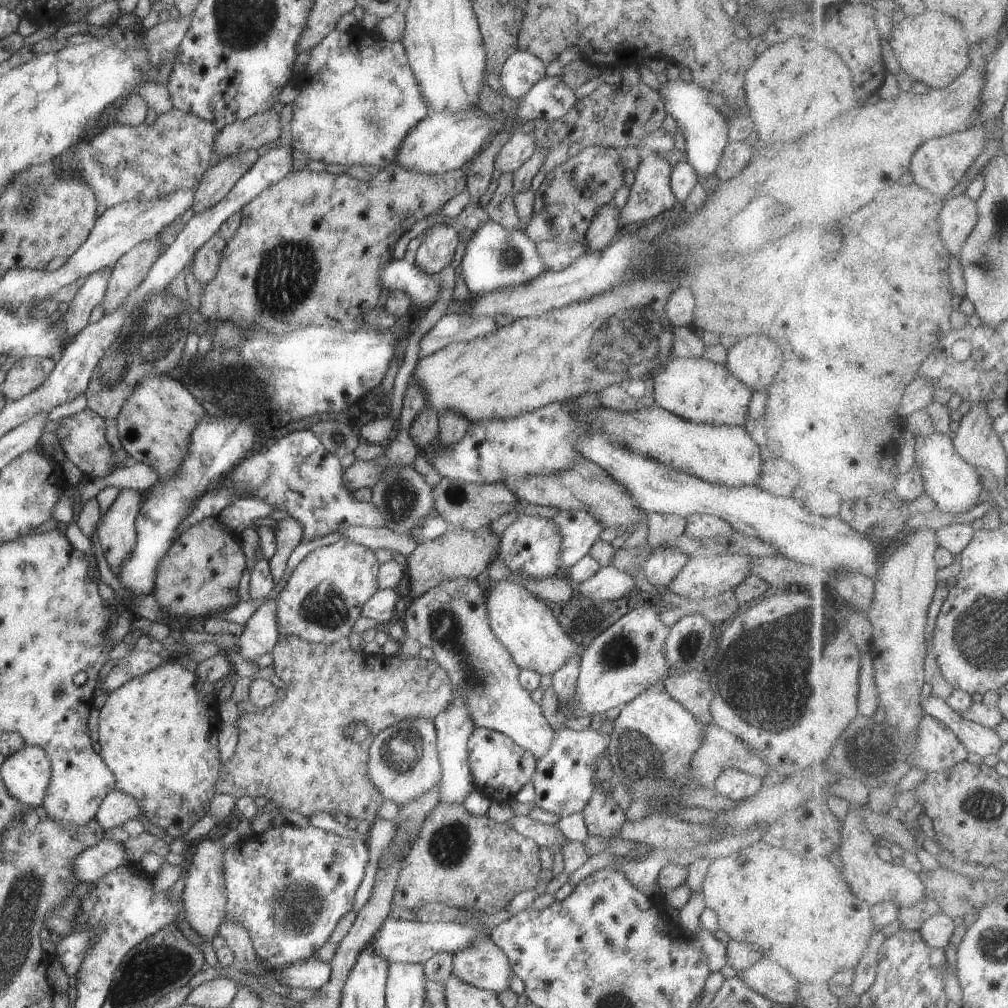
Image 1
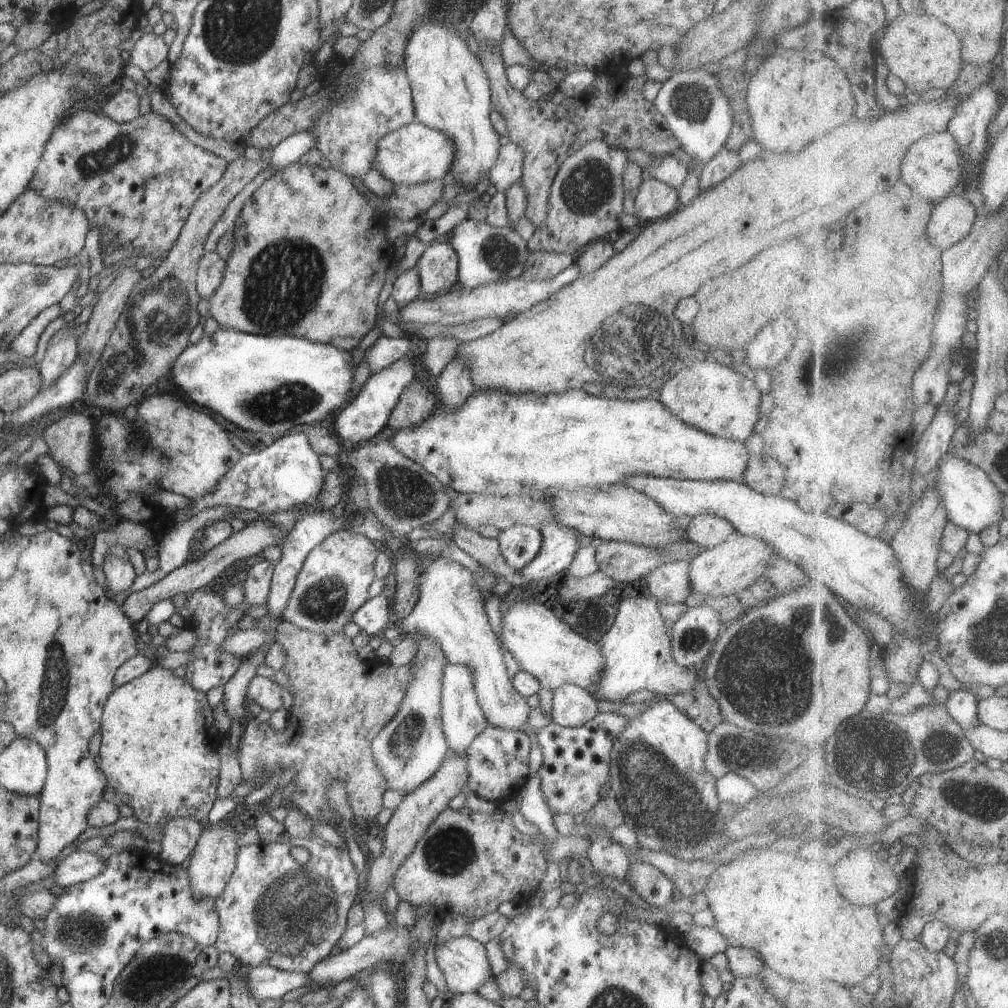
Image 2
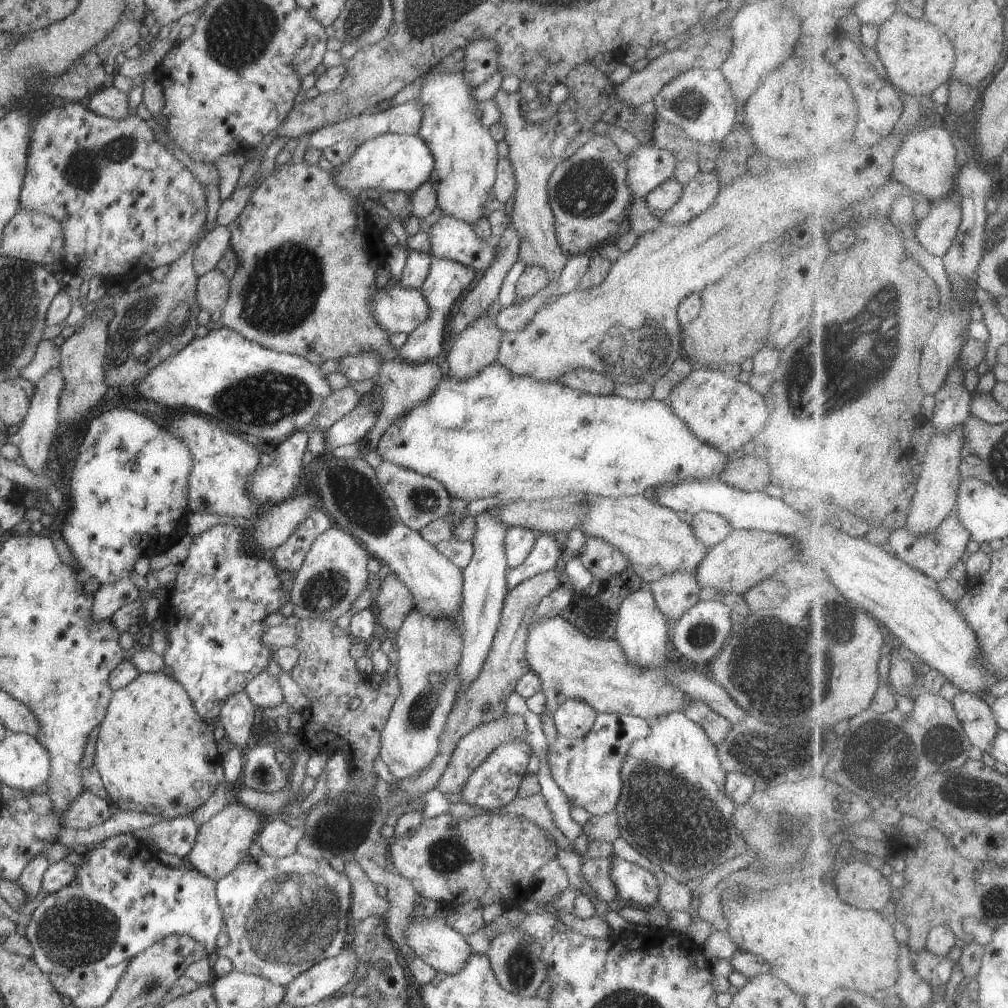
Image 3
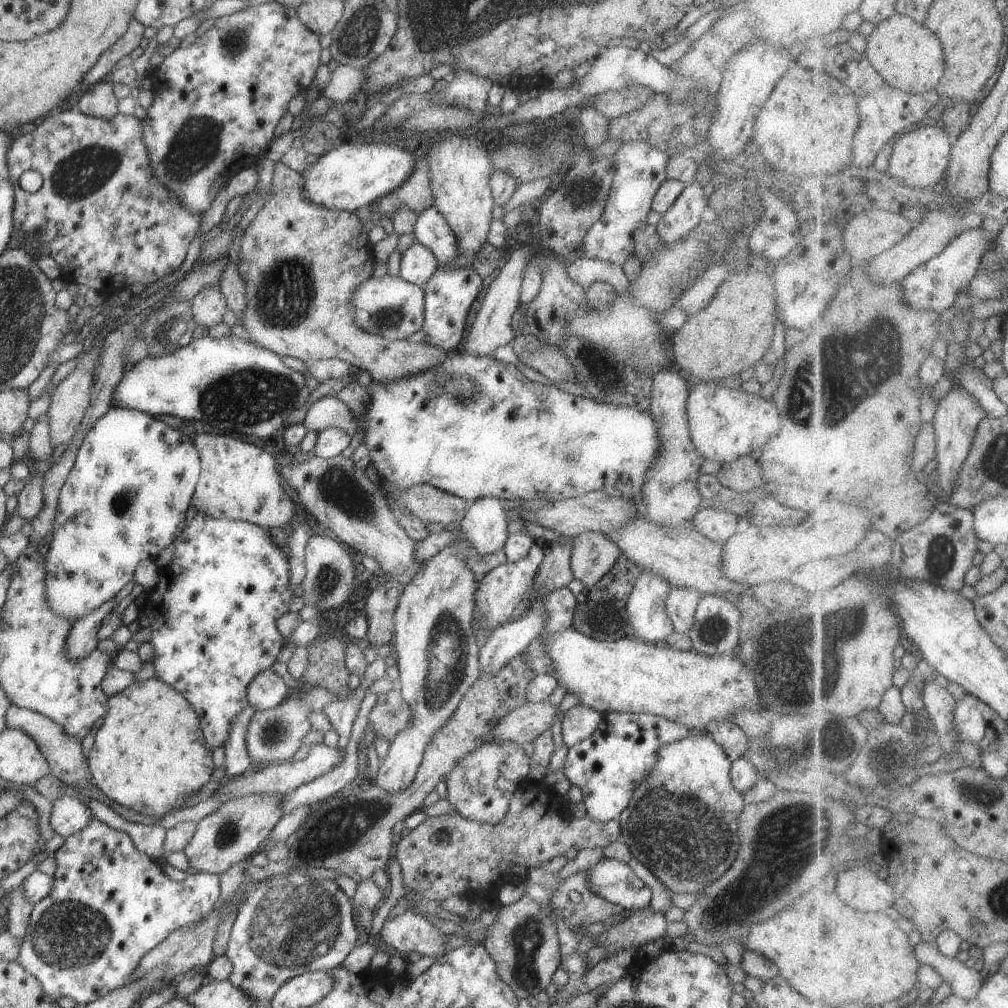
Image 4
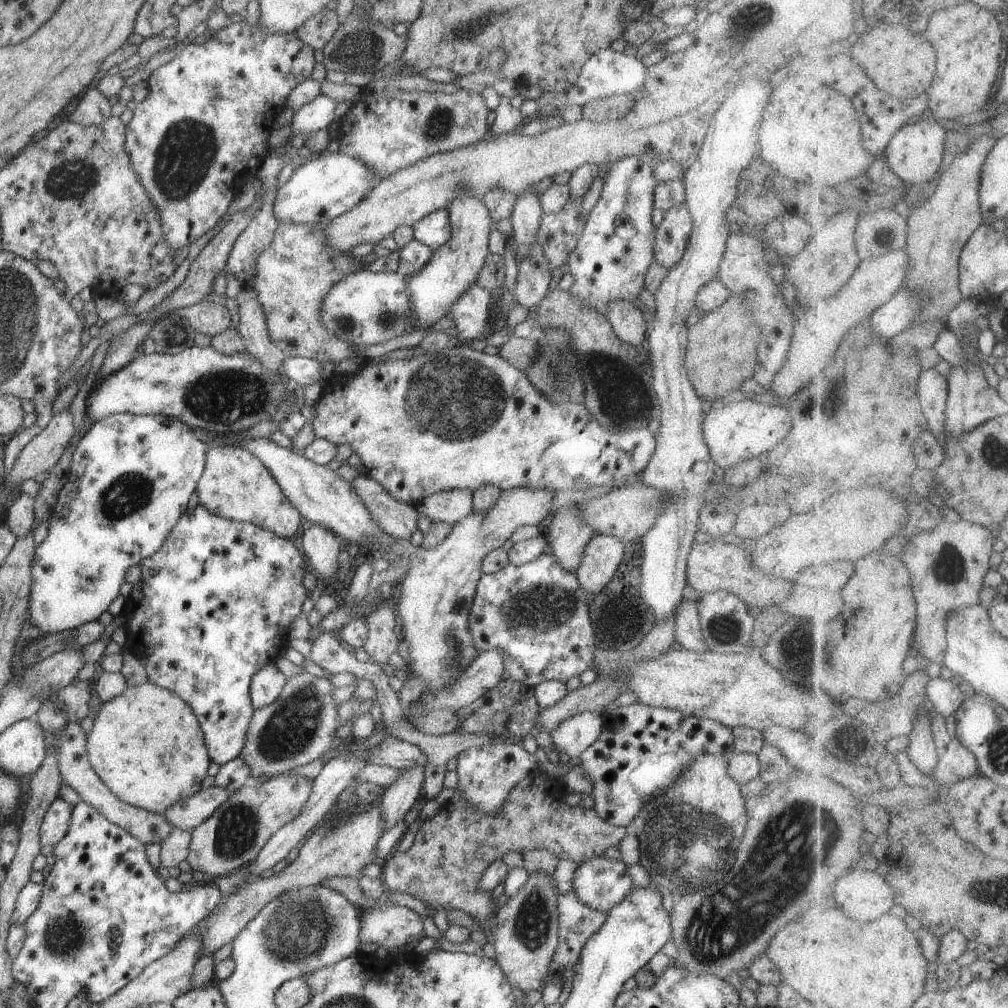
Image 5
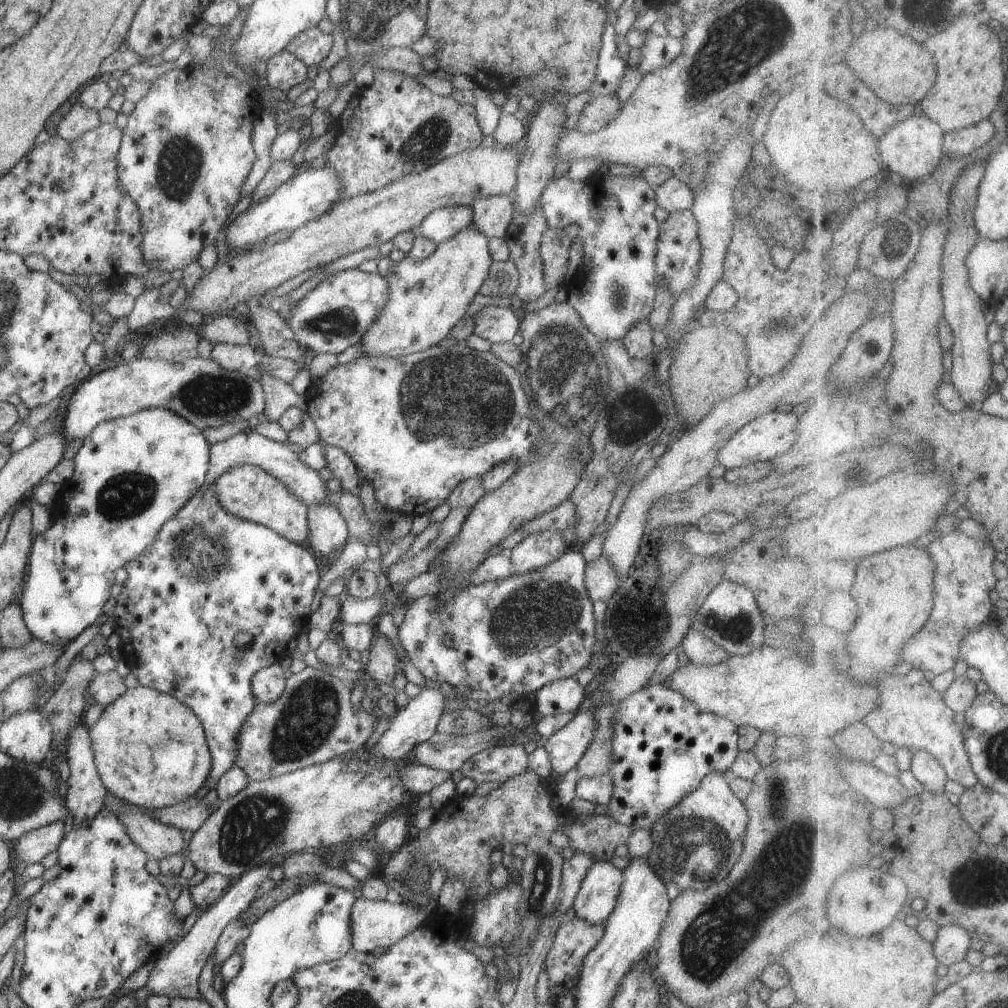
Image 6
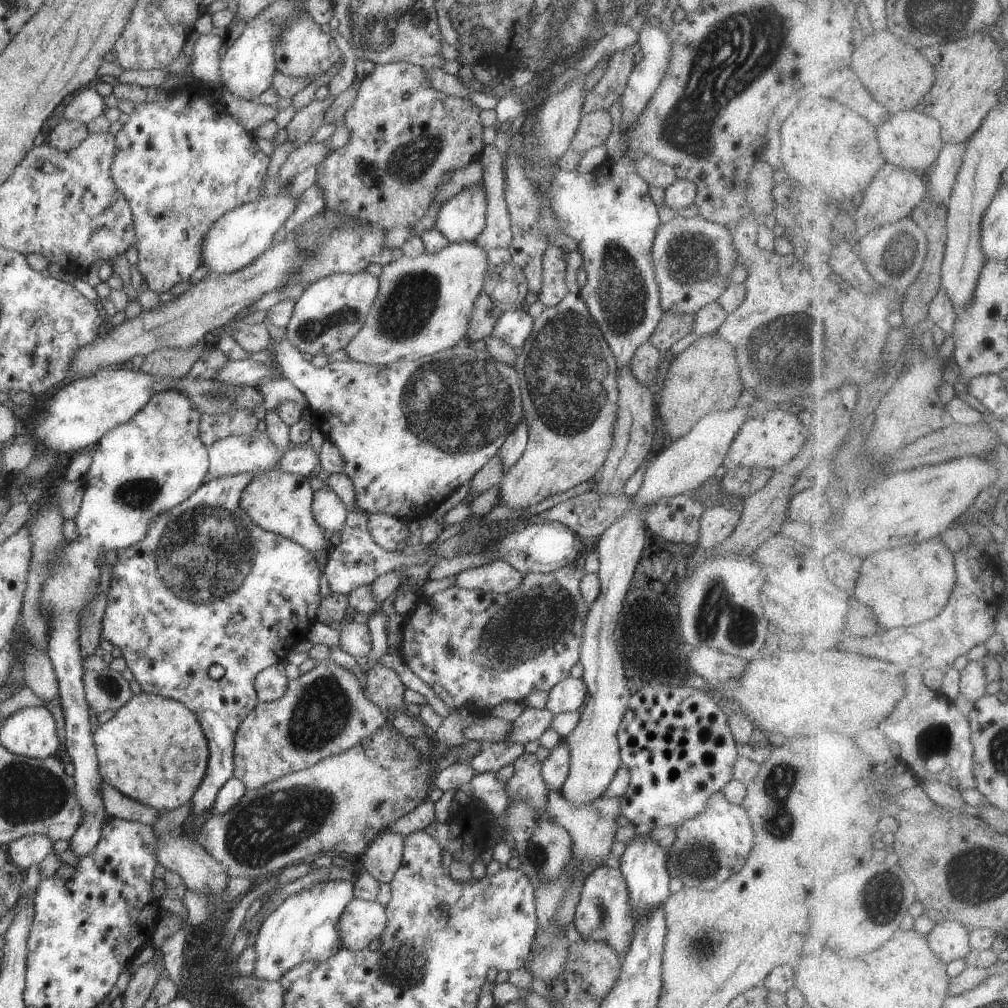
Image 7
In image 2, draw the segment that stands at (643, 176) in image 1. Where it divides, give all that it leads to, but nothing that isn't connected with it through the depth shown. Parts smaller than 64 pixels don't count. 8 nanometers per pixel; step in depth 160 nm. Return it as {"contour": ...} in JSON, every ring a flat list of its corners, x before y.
{"contour":[[646,176,633,198,636,217,646,222,664,218,682,205,675,188]]}

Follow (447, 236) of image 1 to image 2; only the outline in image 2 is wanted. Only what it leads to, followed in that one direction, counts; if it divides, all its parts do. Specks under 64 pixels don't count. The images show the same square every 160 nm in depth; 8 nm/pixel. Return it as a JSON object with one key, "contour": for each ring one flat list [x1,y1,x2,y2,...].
{"contour":[[450,243,428,244,414,268,419,272,421,290,426,296,458,286,457,254]]}

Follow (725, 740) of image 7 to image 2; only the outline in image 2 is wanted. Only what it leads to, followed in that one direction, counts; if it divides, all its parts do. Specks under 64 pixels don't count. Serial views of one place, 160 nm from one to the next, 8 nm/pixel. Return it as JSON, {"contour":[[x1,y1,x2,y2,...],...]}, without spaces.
{"contour":[[602,707,597,715,579,727,561,727,554,721,537,730,543,762,539,769,541,789,547,805,557,813,584,814,602,798,602,788,610,788,611,750,630,718]]}

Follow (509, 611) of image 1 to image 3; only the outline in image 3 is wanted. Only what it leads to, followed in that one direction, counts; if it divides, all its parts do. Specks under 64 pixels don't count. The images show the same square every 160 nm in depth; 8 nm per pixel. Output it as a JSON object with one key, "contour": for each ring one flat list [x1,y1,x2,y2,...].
{"contour":[[545,617,529,625,524,658,530,671,542,682,545,711,552,714,564,700,577,699,590,704,596,713,634,715,654,722,668,712,680,712,688,706,686,694,668,684,668,664,664,668,642,670,632,664,615,640,596,640,585,636,562,617]]}

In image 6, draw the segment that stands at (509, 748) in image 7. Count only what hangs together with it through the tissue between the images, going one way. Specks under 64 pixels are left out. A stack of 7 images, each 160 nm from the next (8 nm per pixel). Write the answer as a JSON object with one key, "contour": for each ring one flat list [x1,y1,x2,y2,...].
{"contour":[[523,744,495,745,470,756,462,766,464,777,480,784,506,782,529,767,529,755]]}

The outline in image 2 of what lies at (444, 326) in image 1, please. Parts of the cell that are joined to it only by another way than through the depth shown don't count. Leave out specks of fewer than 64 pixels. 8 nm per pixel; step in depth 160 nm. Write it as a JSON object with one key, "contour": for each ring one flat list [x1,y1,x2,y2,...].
{"contour":[[382,336,368,348,363,356,364,368,372,373,380,372,406,353,423,352,423,340,420,337,392,338]]}

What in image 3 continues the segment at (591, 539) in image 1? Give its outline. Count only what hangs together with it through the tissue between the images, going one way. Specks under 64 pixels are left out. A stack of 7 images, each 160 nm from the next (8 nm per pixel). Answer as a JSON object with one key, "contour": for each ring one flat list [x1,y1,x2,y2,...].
{"contour":[[542,533,536,538,536,543,527,560,516,568,508,568,508,582,506,582,508,591,513,590,534,575,550,572,552,568,558,567,564,546,560,546,552,533]]}

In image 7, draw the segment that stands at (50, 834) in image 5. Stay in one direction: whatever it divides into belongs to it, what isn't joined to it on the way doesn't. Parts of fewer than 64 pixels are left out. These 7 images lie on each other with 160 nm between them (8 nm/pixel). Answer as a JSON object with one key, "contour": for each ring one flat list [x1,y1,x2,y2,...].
{"contour":[[24,836,6,846,9,861,26,872,31,866,39,865,46,856,54,853,54,840,50,836]]}

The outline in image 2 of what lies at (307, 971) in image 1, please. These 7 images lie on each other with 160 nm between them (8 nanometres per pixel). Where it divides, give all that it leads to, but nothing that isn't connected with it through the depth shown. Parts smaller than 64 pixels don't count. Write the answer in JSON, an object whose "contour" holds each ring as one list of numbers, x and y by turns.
{"contour":[[266,965,252,968,245,983,251,995,262,1002,268,998,284,999,287,992,310,984,307,973,291,973]]}

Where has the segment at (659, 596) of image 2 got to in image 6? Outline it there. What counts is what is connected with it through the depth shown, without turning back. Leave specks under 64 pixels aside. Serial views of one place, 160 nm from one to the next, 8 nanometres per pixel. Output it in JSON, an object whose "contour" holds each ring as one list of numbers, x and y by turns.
{"contour":[[694,627,688,629,682,640,682,648,689,660,697,665,717,665,730,656,722,647,706,638]]}

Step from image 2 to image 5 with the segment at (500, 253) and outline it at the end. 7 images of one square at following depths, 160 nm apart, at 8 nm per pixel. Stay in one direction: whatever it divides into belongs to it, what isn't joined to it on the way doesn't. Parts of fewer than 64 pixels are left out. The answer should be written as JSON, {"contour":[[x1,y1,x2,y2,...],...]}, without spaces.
{"contour":[[438,210,418,220,413,227,413,239,426,244,433,252,441,248,451,238,448,212]]}

